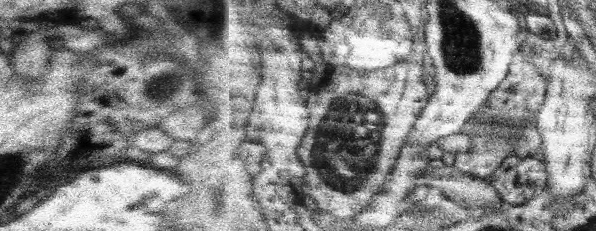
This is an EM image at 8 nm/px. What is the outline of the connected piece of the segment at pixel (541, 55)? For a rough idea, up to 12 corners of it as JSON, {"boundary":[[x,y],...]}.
{"boundary":[[564,24],[553,39],[525,31],[519,45],[525,62],[555,62],[574,56]]}

